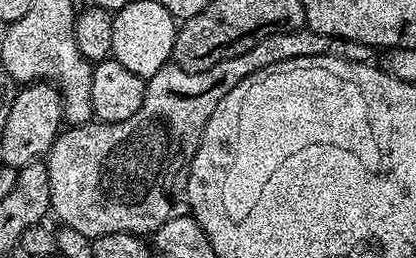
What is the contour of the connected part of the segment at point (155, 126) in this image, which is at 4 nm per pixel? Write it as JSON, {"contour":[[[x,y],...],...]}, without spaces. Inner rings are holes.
{"contour":[[[309,29],[300,31],[289,31],[288,33],[276,33],[264,37],[264,41],[260,41],[252,49],[248,49],[248,53],[237,55],[231,59],[220,61],[216,65],[212,65],[212,69],[204,69],[203,71],[185,71],[173,65],[161,67],[146,80],[146,92],[144,93],[144,105],[140,109],[136,109],[136,113],[132,113],[132,117],[128,117],[128,121],[116,121],[115,123],[99,123],[91,121],[81,125],[70,125],[59,134],[58,140],[50,147],[50,154],[45,156],[44,162],[48,169],[48,181],[50,182],[50,205],[53,214],[59,215],[62,218],[61,222],[65,226],[76,229],[79,233],[84,233],[84,237],[96,240],[104,233],[132,233],[133,235],[140,235],[143,237],[149,236],[156,229],[160,229],[160,225],[164,225],[164,221],[172,221],[172,217],[180,217],[187,214],[190,209],[190,202],[188,201],[188,177],[190,176],[190,162],[196,153],[196,149],[202,140],[204,129],[208,125],[208,117],[212,117],[212,113],[216,109],[216,105],[220,105],[220,101],[224,101],[224,97],[228,93],[232,93],[232,89],[236,89],[236,85],[240,85],[240,81],[244,81],[244,77],[248,77],[252,73],[256,73],[260,69],[264,69],[273,63],[280,61],[288,61],[296,57],[316,57],[317,55],[341,55],[343,59],[351,59],[357,63],[369,63],[376,55],[375,48],[364,45],[363,43],[348,43],[345,41],[339,42],[336,47],[336,41],[331,35],[324,33],[316,33]]]}

